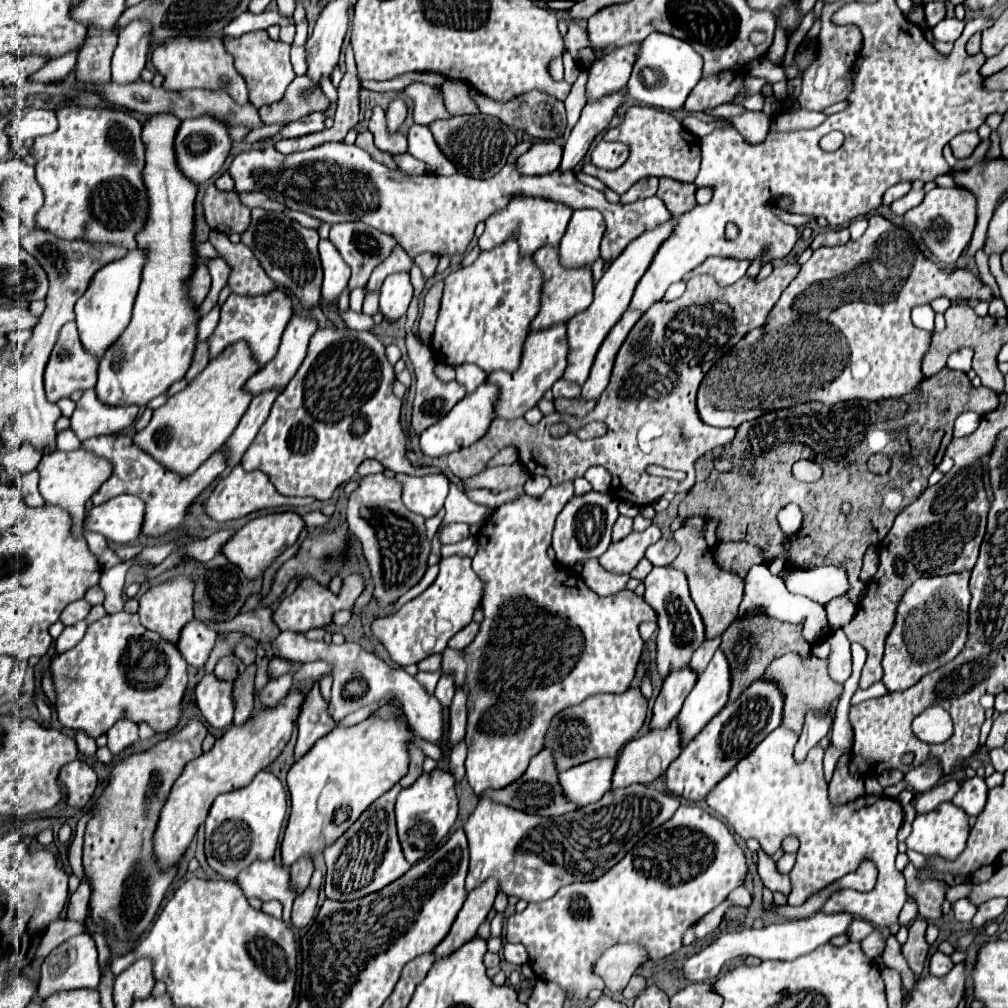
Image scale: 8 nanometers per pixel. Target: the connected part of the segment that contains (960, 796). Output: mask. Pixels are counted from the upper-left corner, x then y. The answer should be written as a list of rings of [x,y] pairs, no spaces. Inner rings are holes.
[[[974,776],[962,782],[960,790],[952,798],[952,804],[962,808],[968,816],[978,816],[986,806],[986,798],[988,798],[988,786],[984,778]]]

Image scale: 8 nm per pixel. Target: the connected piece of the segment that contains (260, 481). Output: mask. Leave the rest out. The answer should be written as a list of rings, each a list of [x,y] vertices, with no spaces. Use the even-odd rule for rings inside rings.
[[[240,464],[232,468],[232,472],[224,478],[218,480],[216,488],[212,490],[210,498],[204,504],[206,514],[214,520],[214,522],[228,522],[228,520],[236,520],[242,516],[248,516],[250,512],[256,510],[264,510],[264,508],[276,508],[276,506],[310,506],[314,502],[314,498],[290,498],[290,496],[282,496],[276,492],[276,488],[268,482],[268,478],[264,478],[264,474],[260,474],[256,470],[256,474],[244,474],[244,470],[240,470]]]

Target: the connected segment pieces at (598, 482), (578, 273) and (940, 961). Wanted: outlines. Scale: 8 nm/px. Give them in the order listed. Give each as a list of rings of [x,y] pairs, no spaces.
[[[601,466],[591,467],[586,471],[584,477],[591,483],[595,491],[607,493],[611,487],[612,477],[609,472]]]
[[[544,246],[544,248],[540,248],[534,254],[534,262],[544,272],[546,282],[544,282],[544,288],[542,288],[542,308],[540,308],[538,316],[532,322],[532,330],[542,330],[542,328],[556,326],[556,324],[564,324],[574,314],[586,310],[586,306],[592,302],[592,290],[594,290],[592,272],[590,272],[588,266],[582,266],[582,268],[564,268],[560,264],[558,246]]]
[[[936,952],[932,958],[930,958],[930,974],[932,976],[944,976],[952,970],[954,962],[950,960],[950,956],[942,954],[942,952]]]

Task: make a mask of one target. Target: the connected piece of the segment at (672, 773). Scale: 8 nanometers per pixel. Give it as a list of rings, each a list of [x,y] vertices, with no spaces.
[[[764,676],[752,682],[734,702],[726,704],[682,750],[666,772],[666,786],[674,796],[702,802],[708,790],[720,782],[760,740],[782,724],[784,694],[780,686]]]

